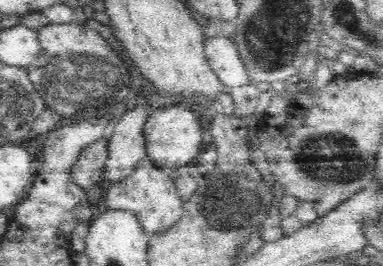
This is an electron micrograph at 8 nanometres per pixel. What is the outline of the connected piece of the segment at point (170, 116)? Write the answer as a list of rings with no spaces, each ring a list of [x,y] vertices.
[[[175,105],[158,107],[148,119],[145,132],[147,133],[147,156],[151,156],[163,168],[179,169],[192,164],[202,148],[202,120],[200,107]]]

